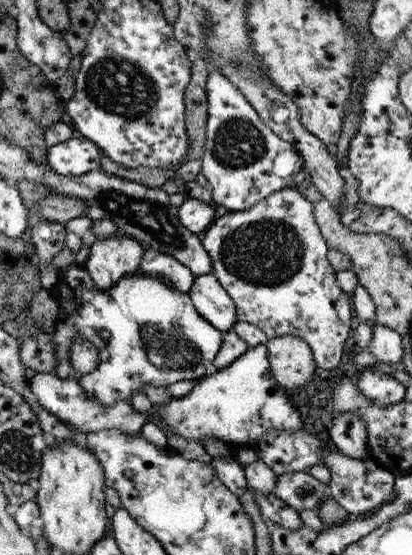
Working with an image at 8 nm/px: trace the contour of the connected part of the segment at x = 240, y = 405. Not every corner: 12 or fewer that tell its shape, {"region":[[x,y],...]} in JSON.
{"region":[[249,346],[192,390],[155,405],[185,440],[255,449],[263,434],[303,430]]}

